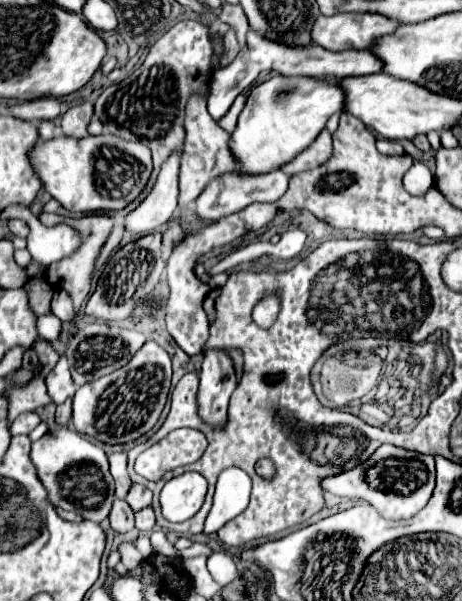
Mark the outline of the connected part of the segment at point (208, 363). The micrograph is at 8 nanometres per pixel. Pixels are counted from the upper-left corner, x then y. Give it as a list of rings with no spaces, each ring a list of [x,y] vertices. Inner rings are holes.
[[[209,349],[205,353],[201,373],[199,373],[199,393],[197,393],[197,413],[213,427],[225,427],[229,415],[227,405],[233,389],[237,387],[235,371],[231,359],[219,351]]]

